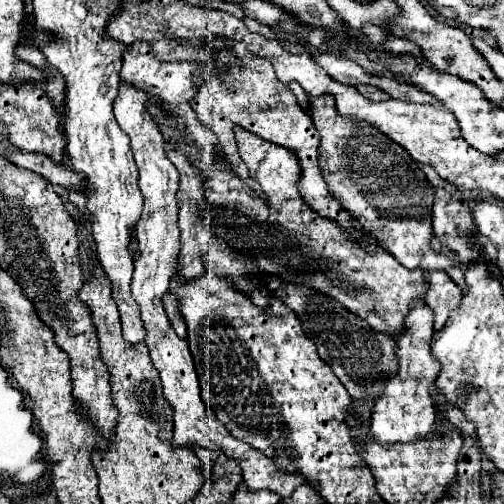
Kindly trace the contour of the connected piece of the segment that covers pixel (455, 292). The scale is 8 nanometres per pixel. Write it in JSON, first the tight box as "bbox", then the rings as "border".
{"bbox":[426,271,462,327],"border":[[[432,271],[428,275],[428,293],[426,293],[426,305],[434,311],[434,327],[442,327],[450,313],[460,307],[462,291],[456,287],[456,283],[448,277],[444,271]]]}

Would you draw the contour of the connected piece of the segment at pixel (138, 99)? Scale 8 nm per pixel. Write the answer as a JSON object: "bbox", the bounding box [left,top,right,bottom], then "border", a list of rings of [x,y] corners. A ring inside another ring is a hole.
{"bbox":[114,83,306,497],"border":[[[120,83],[118,97],[114,101],[114,115],[118,125],[128,133],[132,141],[132,153],[136,167],[140,171],[140,191],[144,195],[144,211],[140,215],[140,221],[136,225],[136,239],[138,239],[138,249],[140,257],[134,261],[134,277],[132,277],[132,297],[140,305],[140,317],[146,327],[146,347],[150,351],[150,359],[154,367],[160,371],[160,381],[164,385],[164,395],[168,403],[174,407],[174,443],[182,447],[190,445],[200,445],[204,447],[208,441],[222,449],[226,455],[238,461],[242,467],[242,477],[248,487],[248,491],[258,493],[258,491],[272,491],[278,493],[280,497],[290,497],[300,485],[306,483],[304,475],[296,473],[286,473],[276,467],[274,459],[266,457],[264,453],[256,451],[254,447],[246,445],[244,441],[236,439],[226,431],[226,427],[216,421],[204,407],[202,395],[200,395],[200,385],[198,377],[194,371],[192,355],[188,349],[188,341],[180,339],[174,329],[168,323],[166,311],[162,307],[162,295],[168,291],[168,279],[174,275],[174,265],[176,257],[180,251],[180,229],[178,229],[178,185],[180,185],[180,175],[178,169],[170,163],[170,159],[164,153],[164,139],[154,123],[154,119],[146,111],[146,101],[148,95],[134,85]]]}

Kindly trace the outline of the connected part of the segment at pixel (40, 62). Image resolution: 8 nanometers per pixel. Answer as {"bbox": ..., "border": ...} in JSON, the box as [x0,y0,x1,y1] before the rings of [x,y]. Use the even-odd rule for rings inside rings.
{"bbox":[16,45,48,69],"border":[[[20,45],[18,51],[16,51],[16,55],[18,55],[22,61],[26,61],[26,63],[38,67],[38,69],[46,69],[46,67],[48,67],[42,51],[36,49],[34,45]]]}

